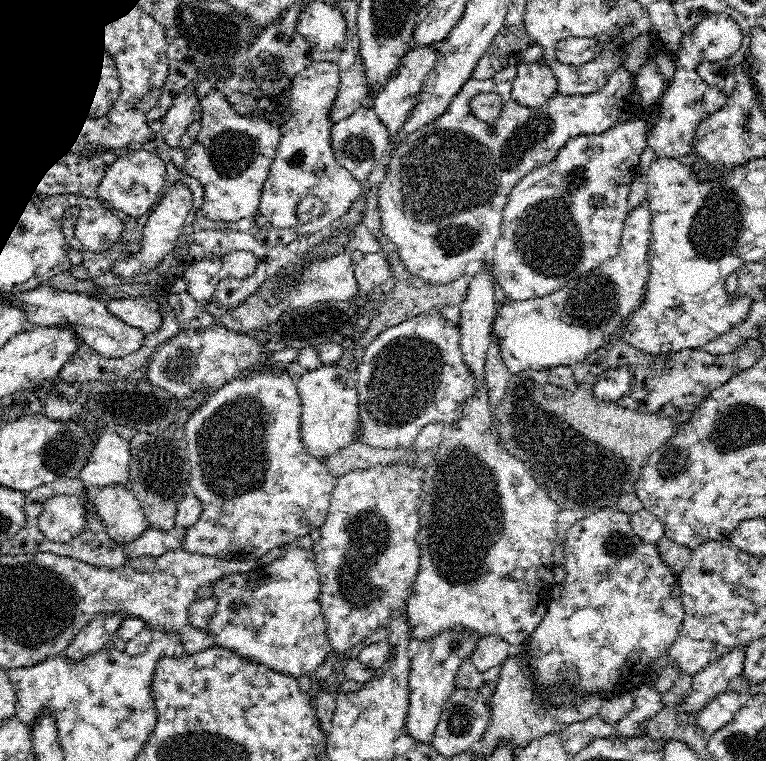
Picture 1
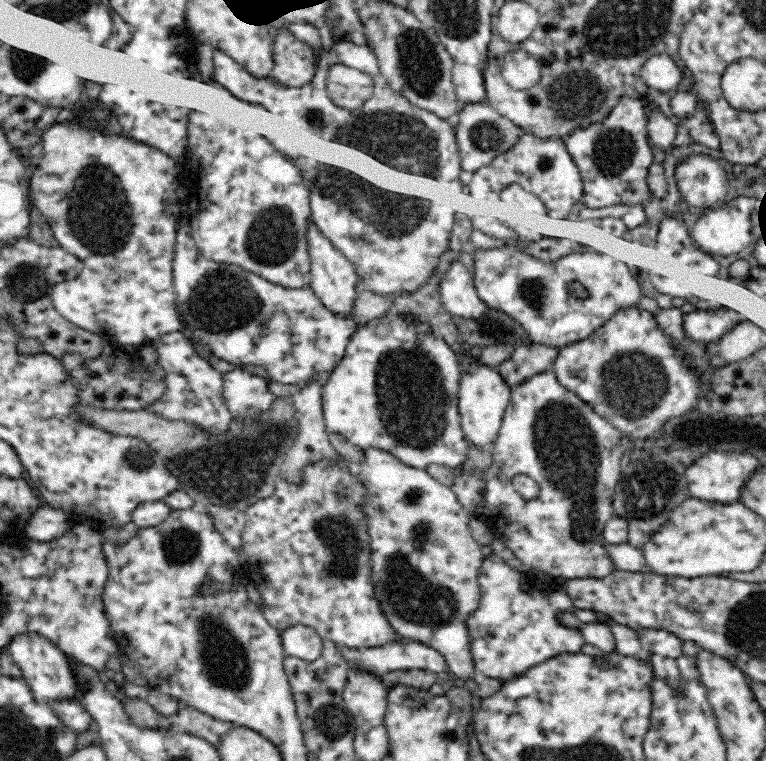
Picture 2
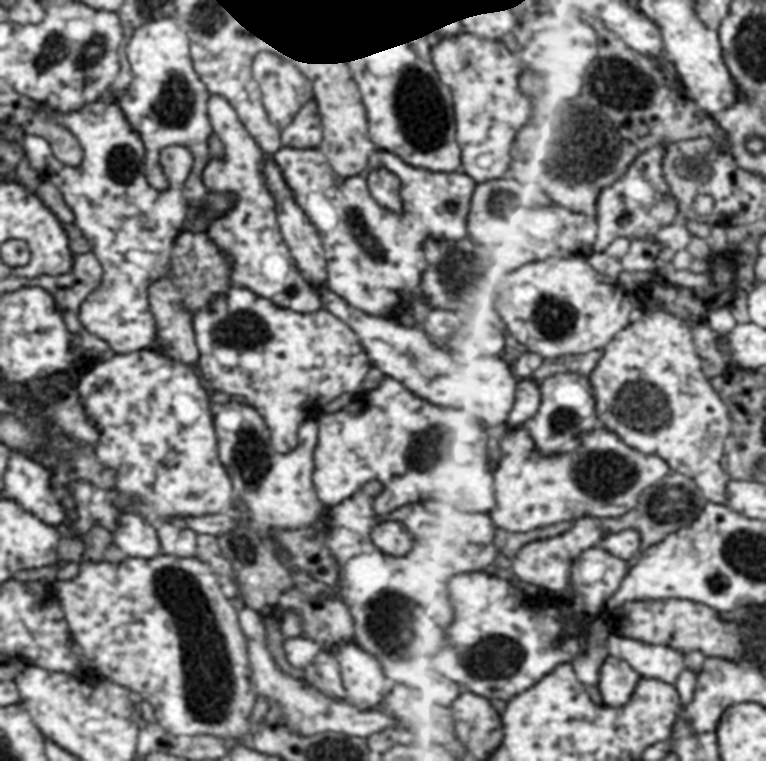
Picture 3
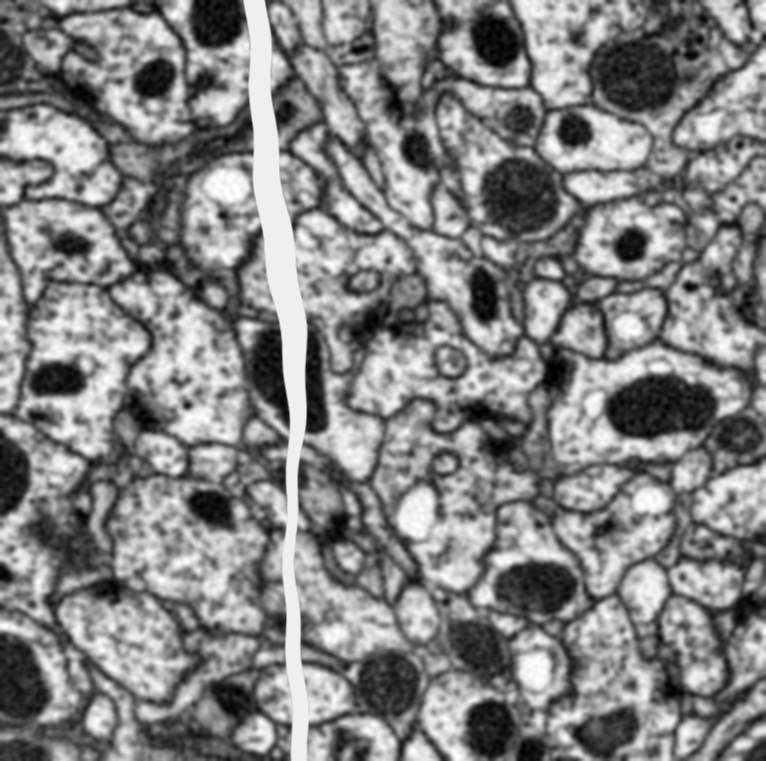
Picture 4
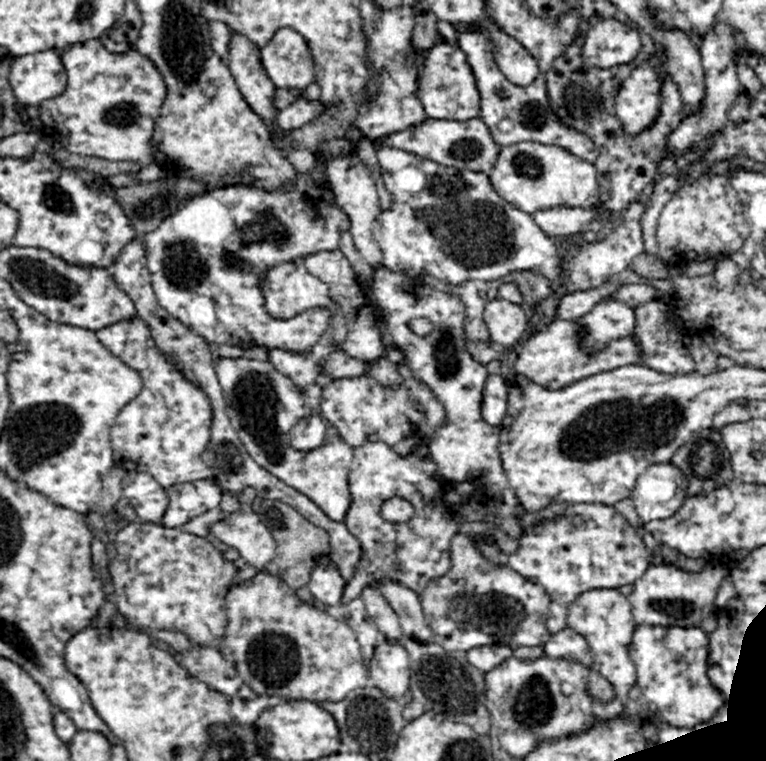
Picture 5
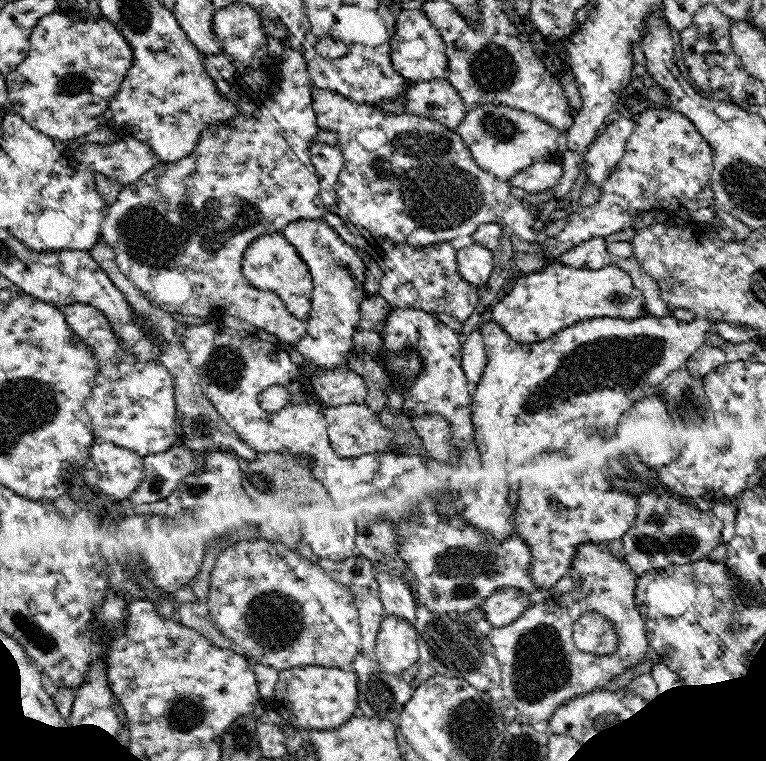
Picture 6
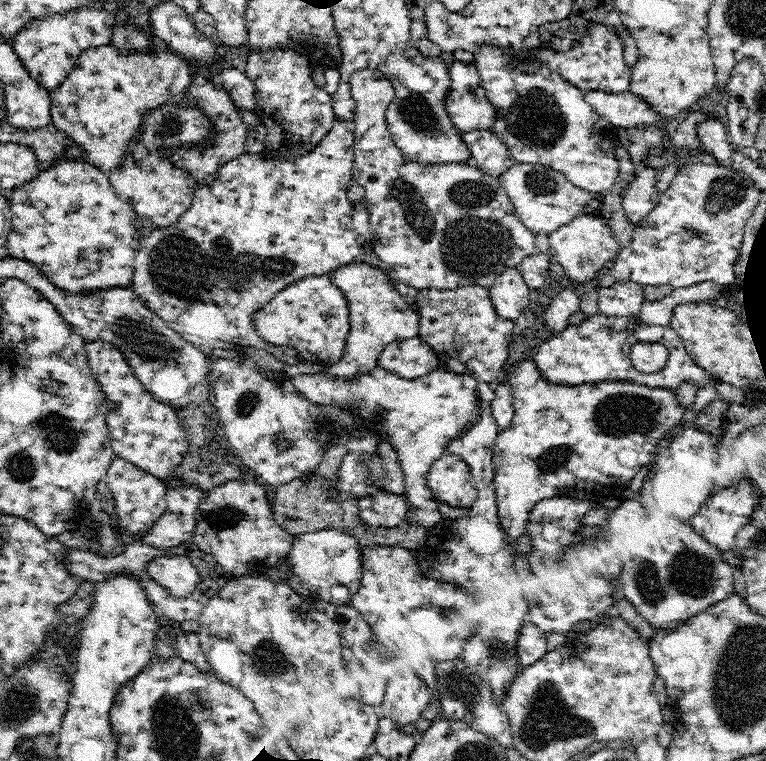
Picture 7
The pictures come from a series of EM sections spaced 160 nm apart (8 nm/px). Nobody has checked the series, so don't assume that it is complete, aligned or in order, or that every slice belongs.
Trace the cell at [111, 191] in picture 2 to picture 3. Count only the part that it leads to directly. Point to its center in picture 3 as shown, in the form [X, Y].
[133, 228]

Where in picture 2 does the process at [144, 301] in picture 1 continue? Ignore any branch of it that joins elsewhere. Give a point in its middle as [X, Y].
[702, 326]

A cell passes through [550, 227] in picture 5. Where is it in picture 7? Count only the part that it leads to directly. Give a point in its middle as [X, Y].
[583, 247]

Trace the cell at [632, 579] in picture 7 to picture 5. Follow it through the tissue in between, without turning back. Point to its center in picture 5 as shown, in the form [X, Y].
[667, 596]

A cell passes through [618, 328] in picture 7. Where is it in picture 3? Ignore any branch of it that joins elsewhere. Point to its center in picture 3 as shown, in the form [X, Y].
[528, 397]

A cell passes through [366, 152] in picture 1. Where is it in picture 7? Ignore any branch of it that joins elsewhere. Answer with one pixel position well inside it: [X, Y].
[544, 199]

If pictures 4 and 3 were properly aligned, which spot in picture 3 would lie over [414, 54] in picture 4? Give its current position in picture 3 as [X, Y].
[353, 137]

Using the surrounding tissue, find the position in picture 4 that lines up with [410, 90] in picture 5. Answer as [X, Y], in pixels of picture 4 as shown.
[471, 56]

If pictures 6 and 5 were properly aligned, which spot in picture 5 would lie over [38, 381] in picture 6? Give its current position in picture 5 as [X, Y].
[67, 405]

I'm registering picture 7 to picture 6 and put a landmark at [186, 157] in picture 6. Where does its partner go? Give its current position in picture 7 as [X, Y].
[220, 192]

